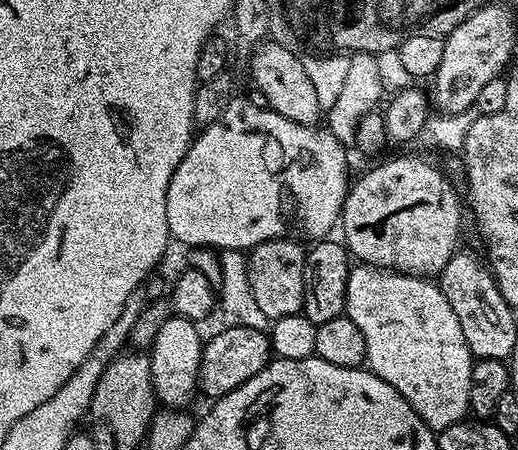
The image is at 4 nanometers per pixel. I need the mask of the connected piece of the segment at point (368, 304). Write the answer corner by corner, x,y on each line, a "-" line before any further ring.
353,264
348,271
344,312
358,323
366,339
367,368
390,383
430,428
439,431
469,416
474,358
435,280

